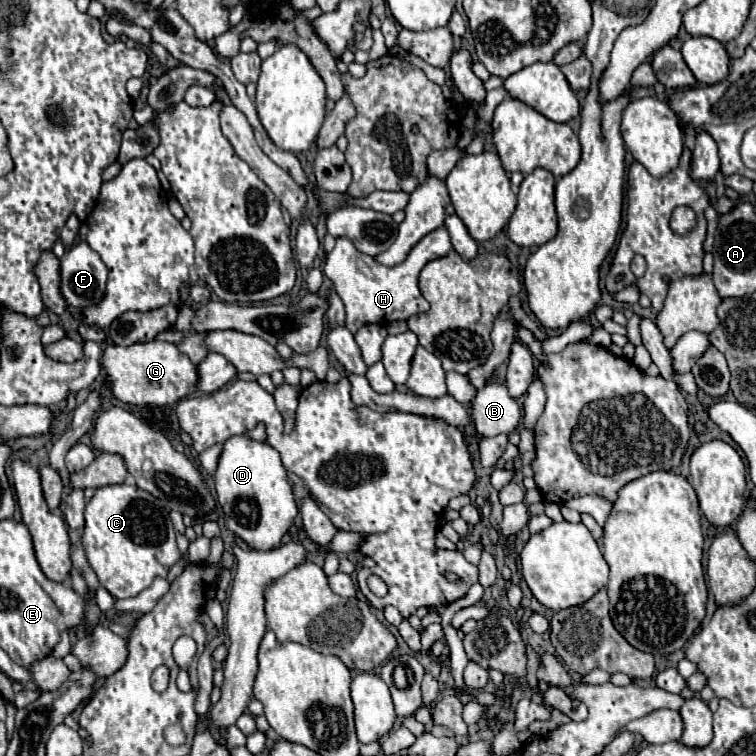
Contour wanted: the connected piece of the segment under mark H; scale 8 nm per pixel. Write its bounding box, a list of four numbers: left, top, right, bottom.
[323,227,452,333]

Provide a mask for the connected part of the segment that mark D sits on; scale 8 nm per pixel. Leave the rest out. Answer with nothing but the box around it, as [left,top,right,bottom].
[214,435,298,551]

